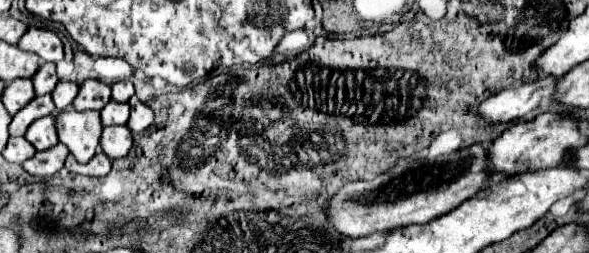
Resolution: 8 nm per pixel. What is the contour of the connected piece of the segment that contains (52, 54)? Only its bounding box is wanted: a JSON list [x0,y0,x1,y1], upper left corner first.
[17,26,63,64]

